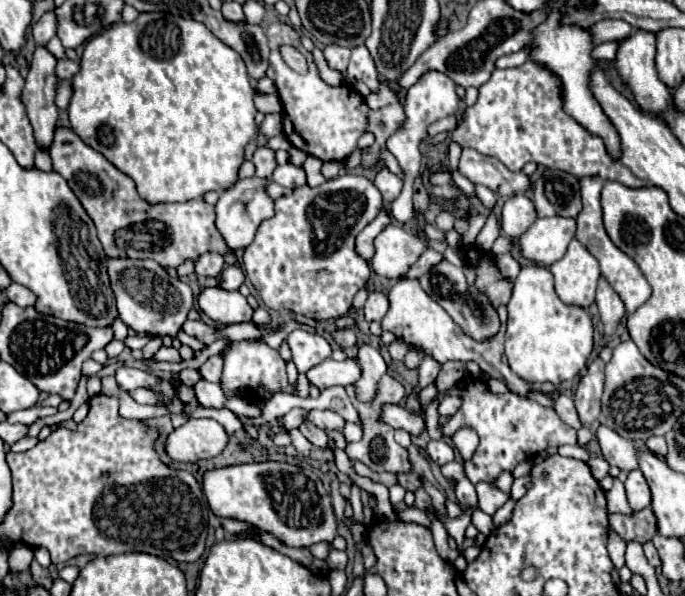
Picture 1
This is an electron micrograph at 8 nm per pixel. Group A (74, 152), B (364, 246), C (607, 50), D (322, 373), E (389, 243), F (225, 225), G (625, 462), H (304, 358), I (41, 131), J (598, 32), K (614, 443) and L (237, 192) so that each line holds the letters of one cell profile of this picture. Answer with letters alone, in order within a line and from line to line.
A
B
C
D
E
F L
G K
H
I
J

